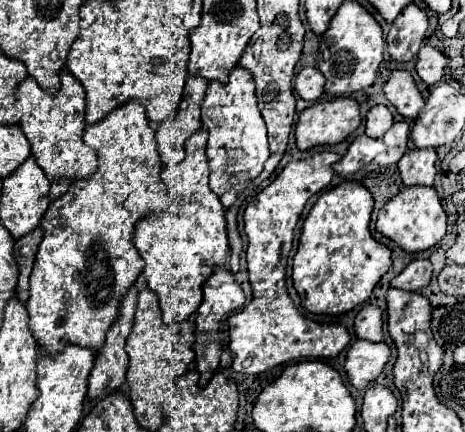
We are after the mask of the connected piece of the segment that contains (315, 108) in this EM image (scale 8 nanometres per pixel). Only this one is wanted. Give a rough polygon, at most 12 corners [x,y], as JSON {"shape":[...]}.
{"shape":[[354,99],[320,101],[296,123],[296,147],[342,143],[360,125]]}

